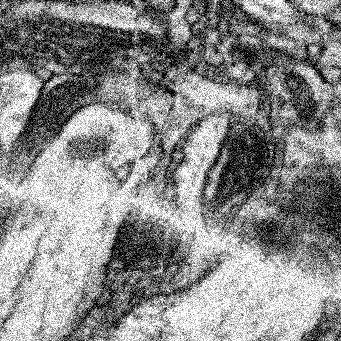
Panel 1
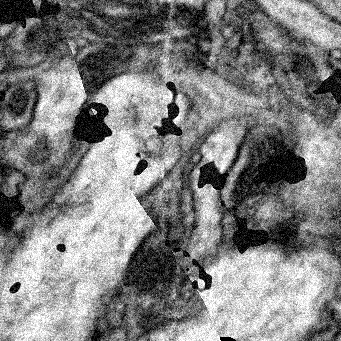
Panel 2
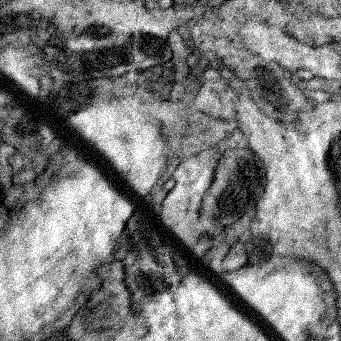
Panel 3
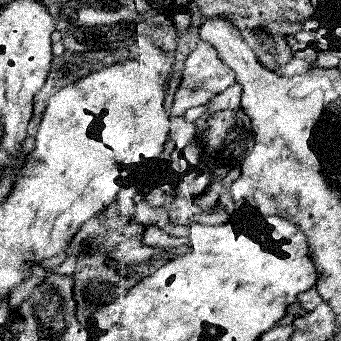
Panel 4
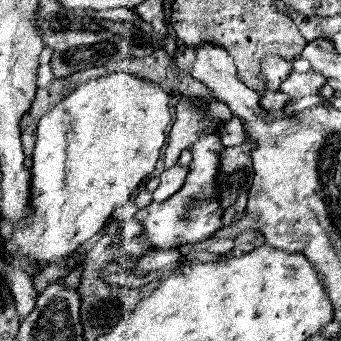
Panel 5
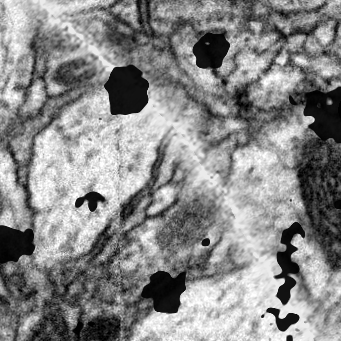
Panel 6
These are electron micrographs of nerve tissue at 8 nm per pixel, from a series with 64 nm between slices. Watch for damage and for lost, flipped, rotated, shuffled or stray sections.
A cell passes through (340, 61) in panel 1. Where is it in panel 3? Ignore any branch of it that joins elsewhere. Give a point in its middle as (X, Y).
(272, 44)

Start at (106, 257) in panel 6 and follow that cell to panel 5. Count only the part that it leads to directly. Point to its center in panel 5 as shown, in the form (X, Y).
(132, 230)

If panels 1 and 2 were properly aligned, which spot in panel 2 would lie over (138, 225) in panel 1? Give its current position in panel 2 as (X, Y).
(151, 253)

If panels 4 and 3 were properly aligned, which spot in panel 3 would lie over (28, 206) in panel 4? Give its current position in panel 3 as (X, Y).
(70, 208)

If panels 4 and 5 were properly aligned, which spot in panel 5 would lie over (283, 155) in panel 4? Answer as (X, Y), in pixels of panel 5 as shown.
(285, 188)

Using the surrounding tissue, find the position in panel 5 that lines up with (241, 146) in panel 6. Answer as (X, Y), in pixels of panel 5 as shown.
(262, 149)

